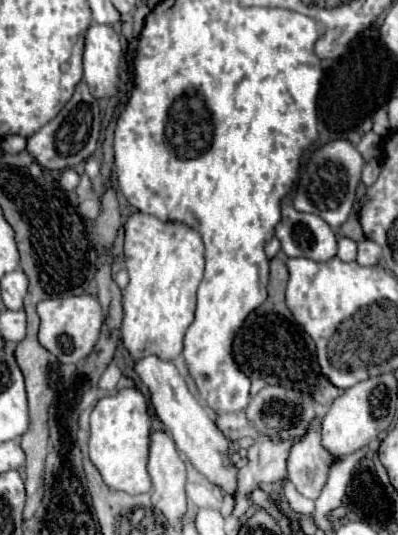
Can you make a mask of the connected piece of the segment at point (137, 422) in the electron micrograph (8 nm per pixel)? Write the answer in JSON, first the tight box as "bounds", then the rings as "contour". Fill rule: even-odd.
{"bounds":[89,389,151,495],"contour":[[[119,389],[115,395],[107,395],[97,401],[91,411],[91,437],[89,437],[89,457],[99,469],[103,481],[115,489],[129,495],[149,493],[151,479],[147,473],[147,453],[151,443],[151,415],[147,397],[135,389]]]}

